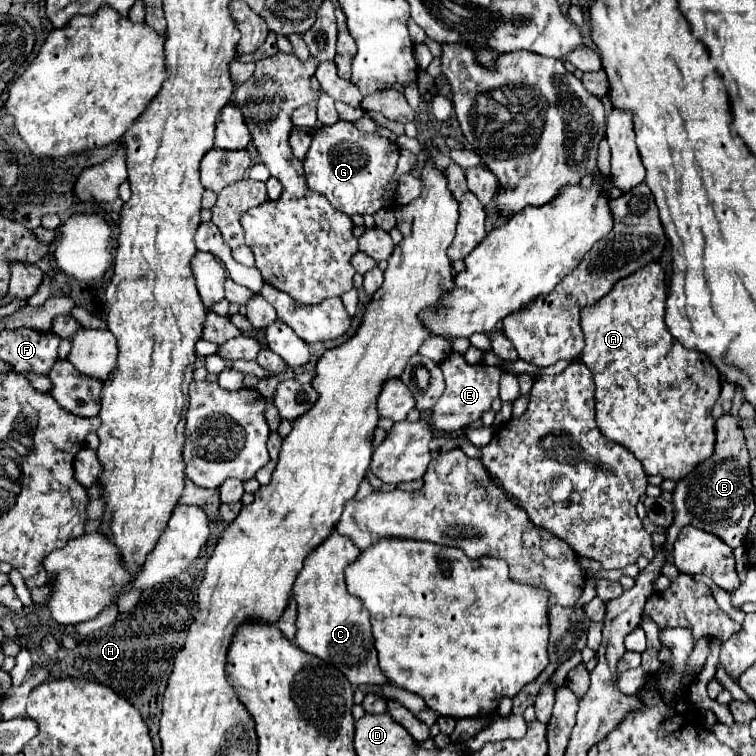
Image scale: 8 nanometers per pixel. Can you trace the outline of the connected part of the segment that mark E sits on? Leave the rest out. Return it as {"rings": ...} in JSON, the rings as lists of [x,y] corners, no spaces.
{"rings":[[[451,353],[441,361],[441,371],[445,377],[445,393],[433,407],[431,425],[437,431],[459,431],[465,425],[481,419],[485,411],[491,409],[491,401],[499,395],[499,375],[501,371],[497,367],[475,363],[469,365],[461,353]]]}

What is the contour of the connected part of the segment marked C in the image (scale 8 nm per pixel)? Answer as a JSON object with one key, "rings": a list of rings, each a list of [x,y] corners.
{"rings":[[[333,531],[329,539],[305,559],[305,567],[293,587],[293,597],[297,601],[297,635],[293,641],[303,651],[335,665],[353,685],[383,685],[387,677],[377,663],[369,611],[363,607],[361,599],[347,591],[343,577],[345,567],[357,561],[359,555],[359,547],[353,547],[347,537]]]}

